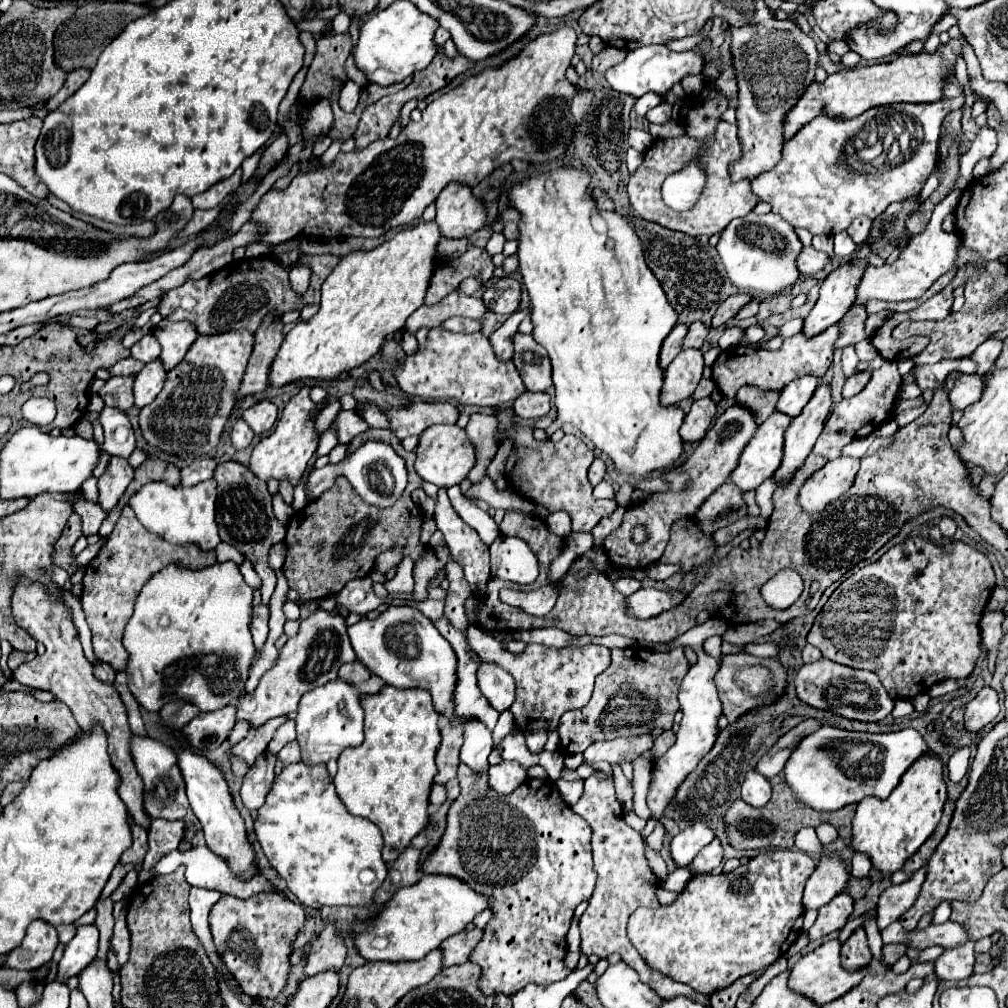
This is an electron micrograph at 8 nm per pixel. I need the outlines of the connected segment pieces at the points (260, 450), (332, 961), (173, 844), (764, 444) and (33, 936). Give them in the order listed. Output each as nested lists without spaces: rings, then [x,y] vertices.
[[[302,386],[302,390],[286,404],[274,432],[266,438],[262,438],[250,458],[250,468],[252,472],[260,478],[260,480],[268,480],[268,478],[288,478],[292,484],[296,484],[302,476],[302,472],[306,470],[308,460],[314,456],[318,442],[320,442],[320,432],[316,430],[316,418],[318,418],[320,410],[318,404],[314,404],[310,400],[310,386]]]
[[[328,924],[318,938],[312,940],[312,946],[306,954],[306,976],[314,976],[318,972],[340,968],[346,958],[344,936],[338,932],[336,924]]]
[[[152,820],[152,826],[148,830],[148,844],[150,850],[144,858],[142,870],[138,874],[138,884],[146,884],[152,878],[156,878],[156,864],[160,858],[170,854],[180,846],[186,834],[186,824],[184,820]]]
[[[774,412],[766,422],[760,424],[752,442],[744,448],[736,470],[730,480],[744,492],[756,490],[766,478],[770,478],[784,456],[784,432],[792,418],[782,412]]]
[[[34,920],[22,944],[8,954],[8,960],[4,966],[16,968],[16,970],[40,968],[46,962],[50,962],[56,944],[58,944],[56,928],[44,920]]]

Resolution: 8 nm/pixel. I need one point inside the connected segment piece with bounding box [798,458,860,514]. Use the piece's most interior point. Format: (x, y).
(830, 482)

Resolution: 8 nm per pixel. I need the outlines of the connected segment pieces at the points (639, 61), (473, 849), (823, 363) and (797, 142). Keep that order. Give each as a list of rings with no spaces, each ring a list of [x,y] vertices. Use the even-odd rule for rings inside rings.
[[[642,46],[628,52],[626,60],[606,72],[608,84],[624,94],[632,94],[636,98],[644,96],[646,92],[666,94],[672,84],[680,82],[686,74],[698,74],[704,68],[704,58],[696,52],[670,52],[666,46]]]
[[[468,766],[458,768],[460,796],[452,802],[446,816],[446,830],[438,846],[428,854],[422,864],[424,874],[452,874],[468,882],[474,890],[494,898],[494,918],[484,928],[484,938],[472,952],[472,962],[482,966],[482,992],[516,994],[530,982],[552,984],[564,980],[570,970],[564,966],[566,934],[574,916],[574,908],[590,900],[596,872],[590,856],[590,826],[560,798],[556,786],[544,780],[528,778],[518,786],[518,800],[490,800],[492,790],[488,776],[474,774]]]
[[[834,324],[828,330],[808,338],[806,334],[798,332],[796,336],[784,340],[780,350],[762,350],[756,346],[732,346],[728,350],[724,350],[718,360],[712,366],[712,378],[718,386],[718,390],[724,394],[724,398],[734,398],[736,392],[744,386],[744,384],[754,384],[760,386],[764,390],[772,388],[772,390],[782,390],[782,386],[786,386],[788,382],[792,382],[794,378],[812,374],[812,376],[824,376],[832,356],[834,356],[834,344],[840,338],[840,326]]]
[[[942,98],[940,102],[932,102],[932,104],[908,104],[908,108],[900,106],[900,112],[906,112],[914,118],[914,122],[918,122],[924,128],[924,142],[918,146],[918,150],[912,154],[912,158],[908,162],[904,162],[902,166],[894,166],[890,170],[878,172],[878,174],[858,174],[852,172],[848,168],[848,164],[844,162],[844,146],[848,144],[848,140],[852,140],[876,114],[880,114],[880,108],[872,108],[856,118],[838,118],[838,116],[828,116],[828,114],[820,114],[816,116],[812,122],[808,122],[806,126],[802,126],[794,138],[790,138],[786,142],[784,148],[784,158],[768,172],[760,174],[758,178],[752,180],[752,190],[758,194],[760,200],[770,202],[772,204],[772,212],[780,214],[786,222],[792,222],[794,228],[806,228],[812,234],[838,234],[842,230],[846,230],[854,218],[858,216],[868,216],[868,218],[876,218],[880,216],[888,204],[898,202],[908,198],[908,194],[918,194],[924,186],[924,182],[928,180],[928,176],[934,172],[936,168],[936,158],[938,158],[938,138],[940,138],[940,128],[942,128],[942,120],[952,112],[964,106],[964,98]]]

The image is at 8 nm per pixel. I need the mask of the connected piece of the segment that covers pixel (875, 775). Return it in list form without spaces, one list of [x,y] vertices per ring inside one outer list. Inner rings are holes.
[[[822,726],[794,746],[784,766],[784,778],[800,802],[818,812],[832,812],[846,804],[860,802],[866,796],[886,798],[900,782],[906,768],[926,752],[926,742],[912,728],[888,734],[870,734]]]

